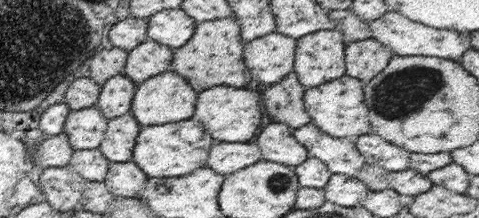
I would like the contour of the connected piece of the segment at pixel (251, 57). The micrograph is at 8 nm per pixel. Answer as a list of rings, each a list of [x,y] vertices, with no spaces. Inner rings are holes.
[[[275,32],[245,44],[245,64],[263,84],[275,84],[293,72],[296,39]]]

